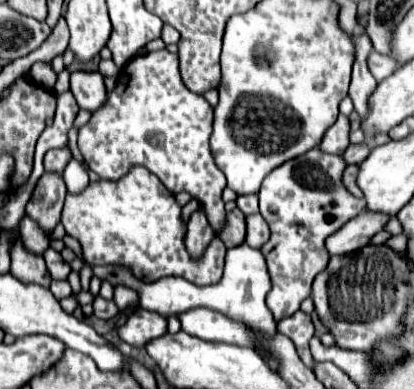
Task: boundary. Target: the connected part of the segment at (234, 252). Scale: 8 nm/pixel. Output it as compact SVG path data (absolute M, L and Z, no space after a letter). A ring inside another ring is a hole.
M242 243L234 249L228 249L226 253L226 265L224 275L216 285L210 287L198 287L186 279L178 277L166 277L158 279L154 283L142 283L126 267L92 267L94 275L102 281L116 285L126 285L130 289L136 289L140 293L140 307L148 311L156 311L164 317L178 315L180 311L188 311L190 307L210 307L214 311L222 311L224 315L230 315L232 319L242 319L248 327L254 327L254 331L264 331L264 335L274 335L276 321L270 315L270 309L266 307L266 295L270 291L270 277L266 271L266 261L260 249L252 249L250 245Z

